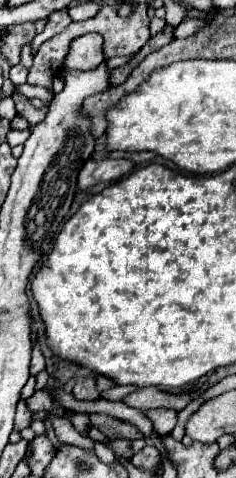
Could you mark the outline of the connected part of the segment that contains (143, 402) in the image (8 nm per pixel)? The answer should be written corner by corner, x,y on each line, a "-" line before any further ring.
156,387
138,389
138,391
134,391
134,393
130,393
130,395
126,395
122,399
122,403
126,403
128,407
140,409
140,411
158,409
158,407
170,407
170,409
182,411
188,401
190,401
190,395
184,395
184,393
178,393
178,395
164,393
164,391
158,391

